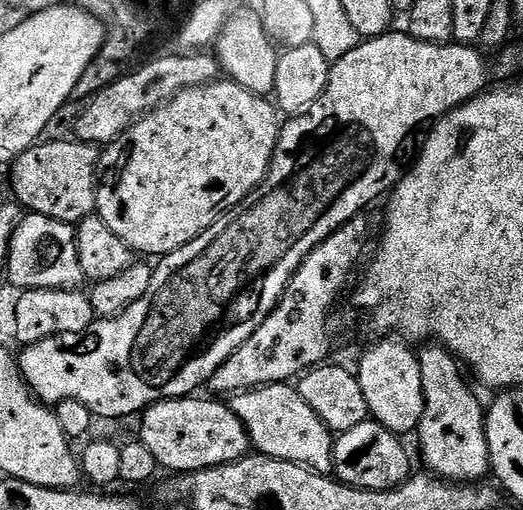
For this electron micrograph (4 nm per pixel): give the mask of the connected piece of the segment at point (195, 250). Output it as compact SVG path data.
M391 30L382 36L363 39L355 48L348 50L348 54L344 54L339 60L333 61L330 65L330 77L324 94L320 94L320 98L316 98L316 102L312 102L312 106L308 106L303 112L291 115L287 119L290 121L287 124L285 121L281 125L278 133L278 145L274 151L270 168L266 172L266 177L236 207L230 208L223 216L218 217L216 222L212 222L212 226L208 226L208 230L204 230L204 234L200 234L192 242L180 246L180 250L161 257L154 268L154 277L148 286L148 294L144 294L144 298L132 302L132 306L128 306L118 316L95 319L94 323L88 326L88 330L77 338L72 334L53 336L39 344L27 344L21 349L22 356L20 352L17 361L30 391L47 406L57 406L65 400L75 400L76 402L84 402L84 406L88 406L95 417L102 419L103 416L106 420L118 420L121 416L135 415L134 417L137 417L145 412L151 404L159 404L161 400L189 397L191 394L197 393L194 391L201 384L202 387L209 385L212 374L216 374L218 367L237 348L244 346L244 342L248 342L248 338L252 338L252 334L256 334L260 322L264 322L264 318L270 315L270 311L276 307L278 301L286 293L291 278L304 262L304 258L308 258L311 250L320 246L320 242L328 239L337 228L343 228L352 218L363 215L367 211L365 208L373 200L380 199L382 195L383 199L393 189L394 185L402 179L404 168L398 165L398 151L401 150L402 143L421 124L427 123L426 125L429 125L446 115L447 112L452 111L452 109L467 104L469 100L482 95L487 84L486 64L482 61L481 54L483 55L477 47L468 44L457 42L433 44L432 42L417 40L415 36L410 35L409 31L397 32L397 30Z

